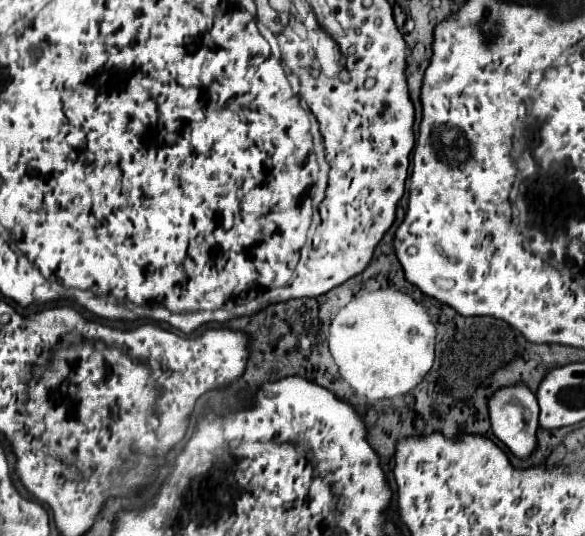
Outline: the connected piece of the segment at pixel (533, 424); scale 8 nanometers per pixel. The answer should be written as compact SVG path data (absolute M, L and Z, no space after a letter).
M516 385L516 387L504 387L498 389L494 393L494 397L490 397L490 421L492 421L492 431L494 435L518 457L518 459L526 459L534 453L538 439L536 439L536 431L538 431L538 401L536 395L528 391L528 387L524 385Z

